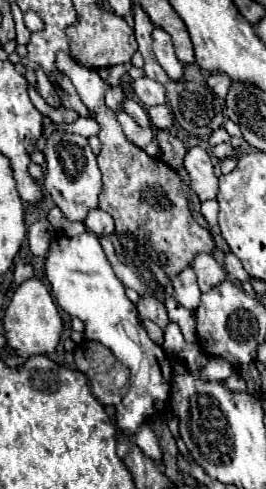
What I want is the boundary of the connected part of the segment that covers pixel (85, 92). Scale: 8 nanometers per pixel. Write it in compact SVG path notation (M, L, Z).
M67 53L57 55L57 67L71 79L81 101L95 112L95 121L99 123L97 137L103 145L101 153L97 155L97 163L103 173L103 191L99 195L99 207L115 219L117 233L131 233L139 241L145 241L147 237L151 249L165 257L163 269L171 279L177 277L185 267L193 265L195 255L213 253L215 243L211 239L211 233L191 217L187 199L183 195L183 183L177 177L177 173L159 157L149 157L143 149L127 141L117 121L117 113L109 109L103 101L107 89L111 89L109 83L103 81L95 69L87 69L73 63L73 59Z

